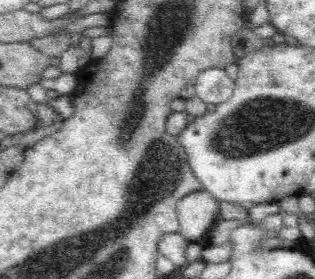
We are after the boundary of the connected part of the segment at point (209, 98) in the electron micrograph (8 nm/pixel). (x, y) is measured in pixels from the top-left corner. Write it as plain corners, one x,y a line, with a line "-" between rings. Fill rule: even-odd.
208,68
198,74
194,84
195,94
206,104
220,104
234,92
235,82
224,69

